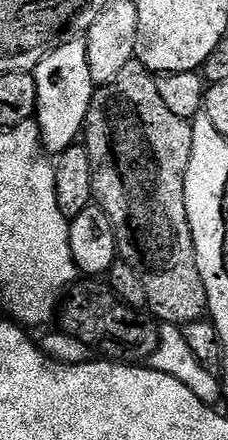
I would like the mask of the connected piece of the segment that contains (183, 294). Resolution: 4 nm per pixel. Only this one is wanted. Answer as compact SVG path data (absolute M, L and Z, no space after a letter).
M130 60L112 82L95 91L86 115L84 146L92 164L92 200L108 214L116 234L116 246L121 263L132 266L144 282L144 294L149 311L162 324L183 325L201 320L207 315L206 291L196 262L192 230L184 198L184 182L188 162L192 158L191 121L176 118L156 91L155 73L138 61Z

